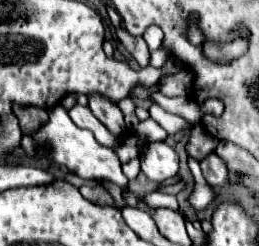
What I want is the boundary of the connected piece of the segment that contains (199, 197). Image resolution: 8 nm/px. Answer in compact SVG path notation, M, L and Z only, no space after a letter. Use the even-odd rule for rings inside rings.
M189 156L189 170L191 170L193 176L195 176L195 186L193 186L193 192L191 192L191 206L193 206L195 210L205 210L205 208L213 202L215 194L213 194L211 186L207 186L205 178L201 176L201 168L199 168L197 160L191 158L191 156Z

